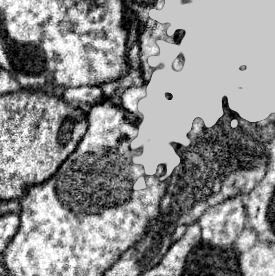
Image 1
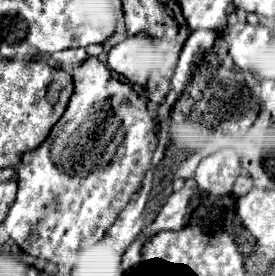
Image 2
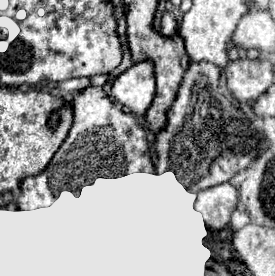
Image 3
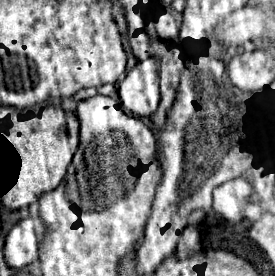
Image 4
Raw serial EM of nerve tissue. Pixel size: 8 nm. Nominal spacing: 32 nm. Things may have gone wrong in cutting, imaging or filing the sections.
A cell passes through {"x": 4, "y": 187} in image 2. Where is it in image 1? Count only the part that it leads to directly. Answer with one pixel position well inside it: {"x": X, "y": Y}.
{"x": 4, "y": 230}

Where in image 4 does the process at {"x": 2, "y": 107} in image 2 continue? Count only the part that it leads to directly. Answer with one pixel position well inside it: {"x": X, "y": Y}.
{"x": 28, "y": 150}

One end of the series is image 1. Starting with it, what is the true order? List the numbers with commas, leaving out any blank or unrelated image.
1, 2, 3, 4

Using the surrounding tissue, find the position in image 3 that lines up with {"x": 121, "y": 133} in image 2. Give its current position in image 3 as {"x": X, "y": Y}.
{"x": 121, "y": 163}

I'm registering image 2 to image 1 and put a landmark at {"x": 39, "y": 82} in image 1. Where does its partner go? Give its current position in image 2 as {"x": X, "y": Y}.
{"x": 23, "y": 49}

